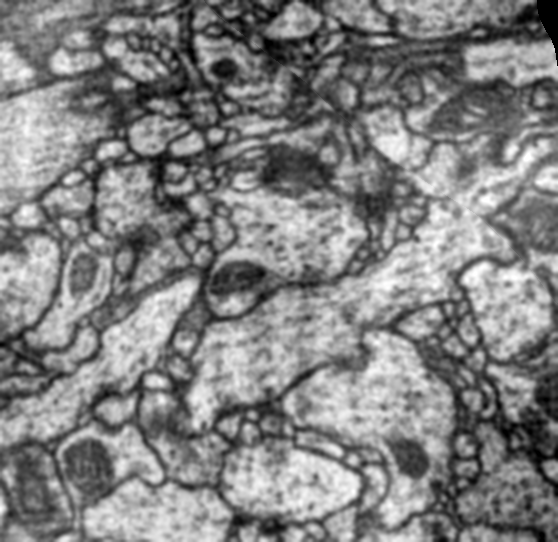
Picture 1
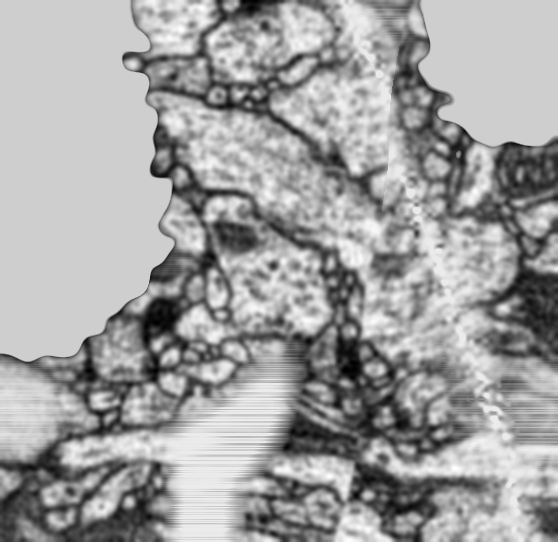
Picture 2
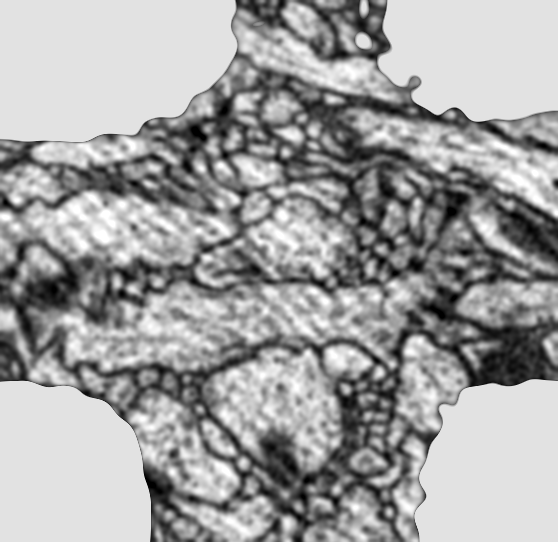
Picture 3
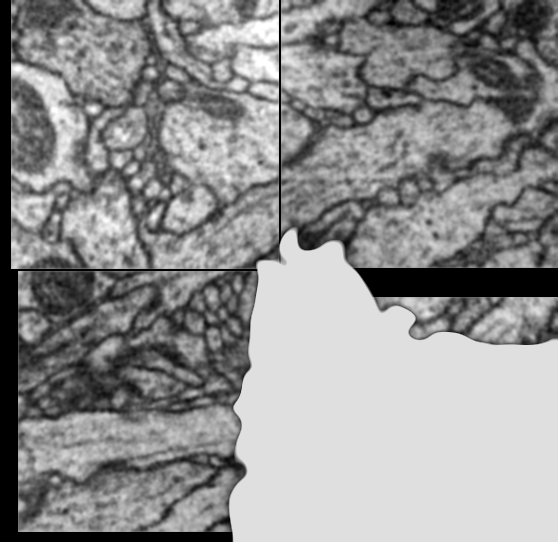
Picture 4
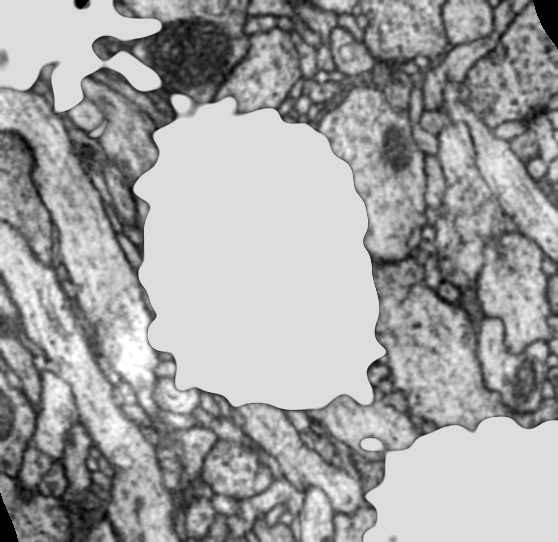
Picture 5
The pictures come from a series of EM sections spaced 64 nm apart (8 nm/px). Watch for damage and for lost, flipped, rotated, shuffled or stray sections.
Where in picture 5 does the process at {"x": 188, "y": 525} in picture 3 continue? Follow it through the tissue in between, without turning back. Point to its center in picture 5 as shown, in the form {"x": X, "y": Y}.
{"x": 526, "y": 147}

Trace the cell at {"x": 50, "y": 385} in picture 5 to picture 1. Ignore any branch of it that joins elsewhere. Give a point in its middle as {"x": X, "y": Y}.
{"x": 233, "y": 9}

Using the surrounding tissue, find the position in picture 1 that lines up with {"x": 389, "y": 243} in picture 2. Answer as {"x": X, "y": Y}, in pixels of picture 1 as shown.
{"x": 418, "y": 316}

